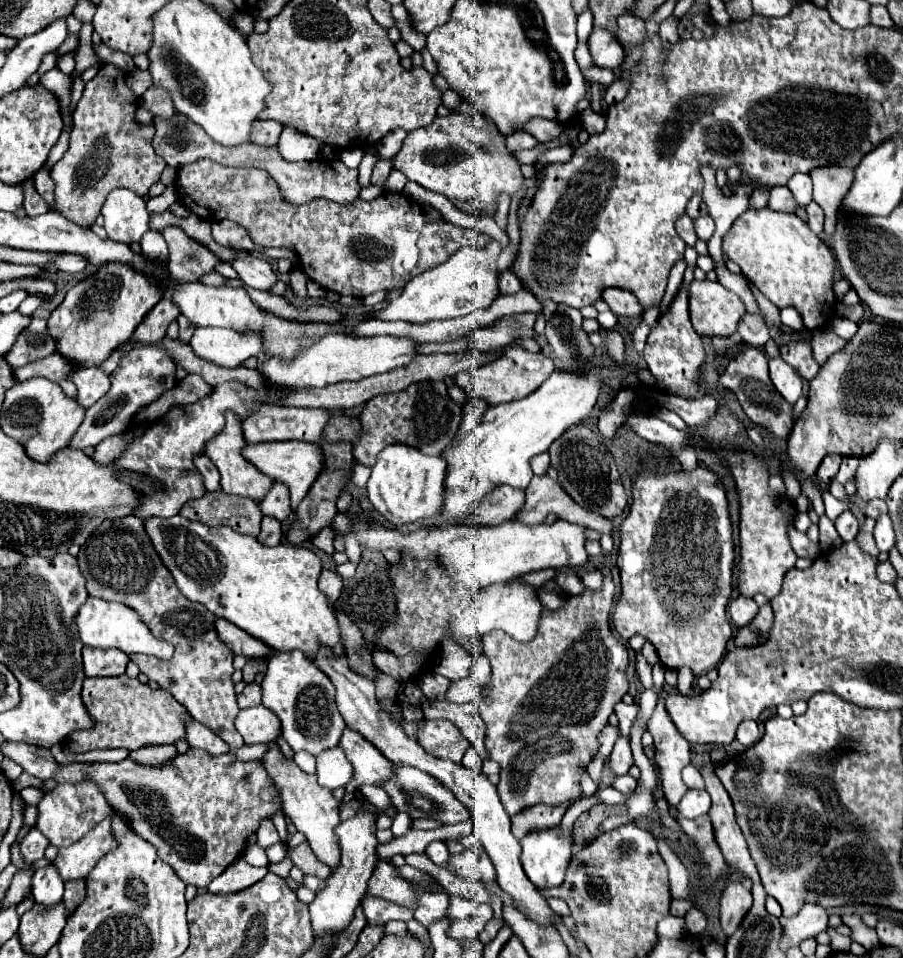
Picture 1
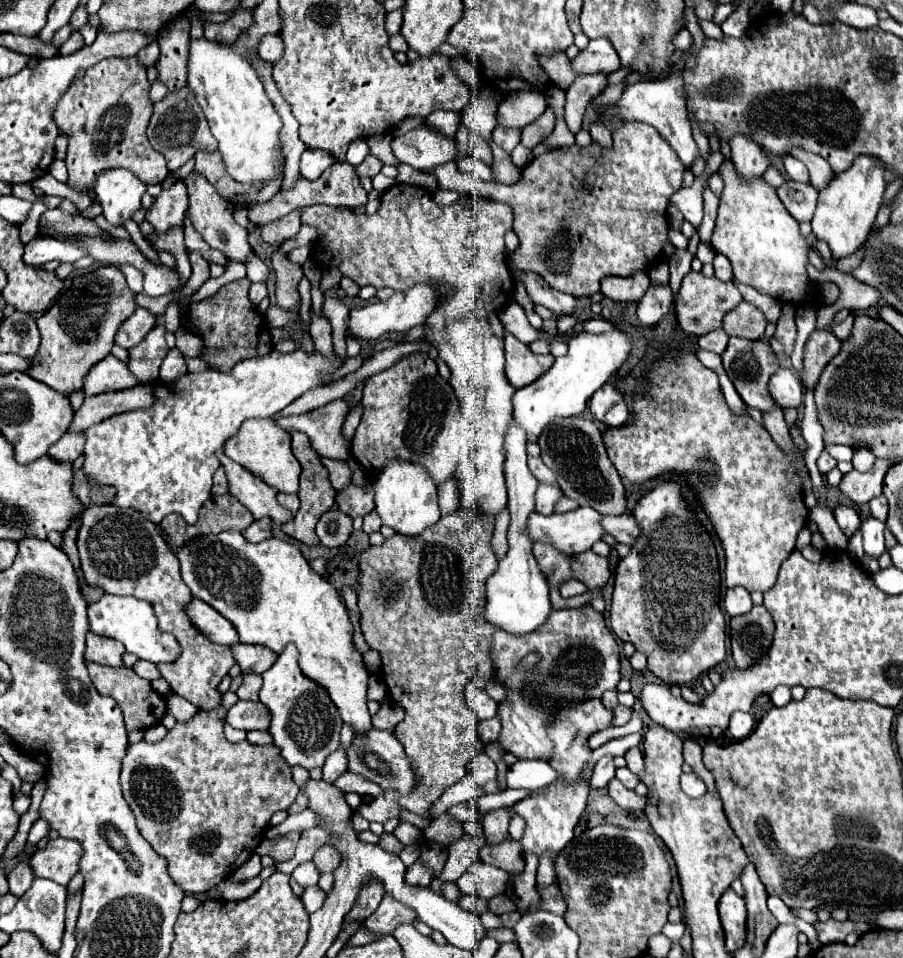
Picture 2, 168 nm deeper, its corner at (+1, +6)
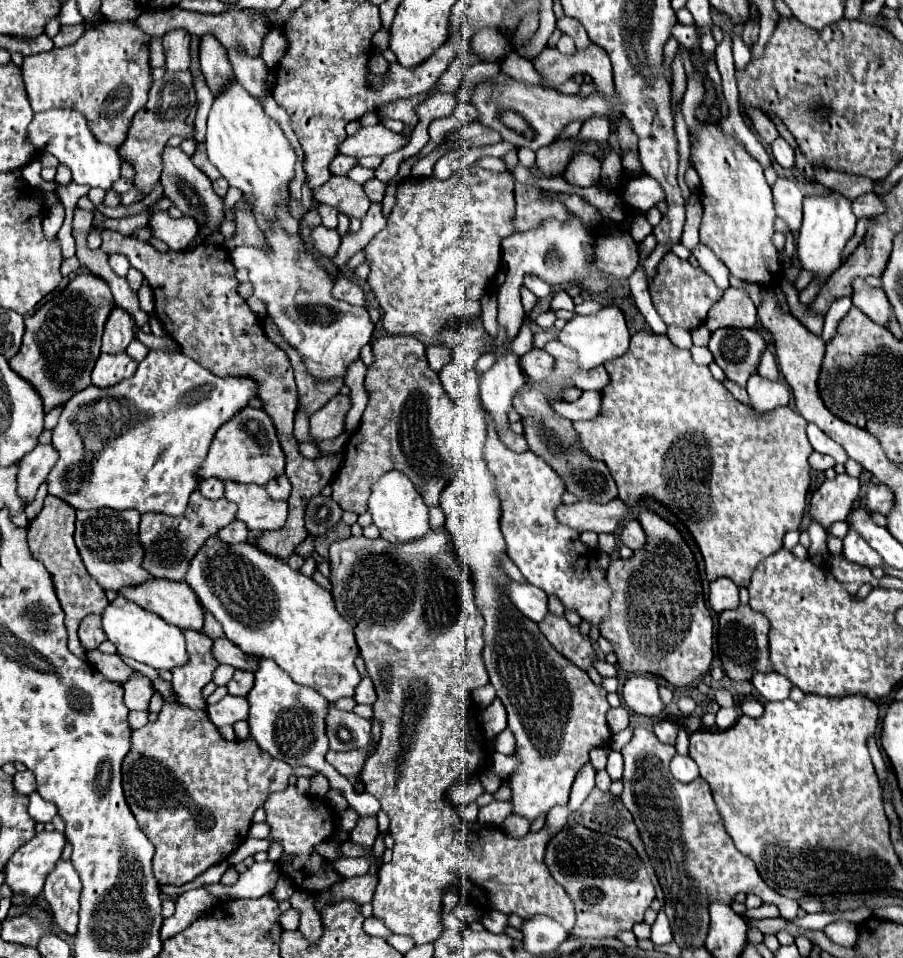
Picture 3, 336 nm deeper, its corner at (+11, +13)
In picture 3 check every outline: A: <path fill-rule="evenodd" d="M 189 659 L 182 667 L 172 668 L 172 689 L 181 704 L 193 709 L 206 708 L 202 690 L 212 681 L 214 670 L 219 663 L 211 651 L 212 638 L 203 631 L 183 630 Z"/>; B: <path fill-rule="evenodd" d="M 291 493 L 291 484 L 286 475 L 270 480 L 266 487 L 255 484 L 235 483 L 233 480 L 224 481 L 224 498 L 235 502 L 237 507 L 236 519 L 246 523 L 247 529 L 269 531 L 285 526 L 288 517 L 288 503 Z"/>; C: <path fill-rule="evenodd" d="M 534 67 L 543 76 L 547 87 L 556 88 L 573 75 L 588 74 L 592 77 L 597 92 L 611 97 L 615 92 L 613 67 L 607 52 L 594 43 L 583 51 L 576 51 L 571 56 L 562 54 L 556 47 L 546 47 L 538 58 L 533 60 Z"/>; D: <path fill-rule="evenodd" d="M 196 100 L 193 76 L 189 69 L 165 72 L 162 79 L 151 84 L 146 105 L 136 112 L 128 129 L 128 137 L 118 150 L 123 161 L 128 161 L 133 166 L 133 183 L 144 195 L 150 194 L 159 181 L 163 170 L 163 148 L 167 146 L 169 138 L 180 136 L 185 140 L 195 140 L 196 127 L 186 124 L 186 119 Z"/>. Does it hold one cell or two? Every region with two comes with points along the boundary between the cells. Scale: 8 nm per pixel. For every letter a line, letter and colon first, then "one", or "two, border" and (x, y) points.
A: one
B: two, border (266, 487), (265, 490), (274, 499), (286, 502)
C: one
D: one

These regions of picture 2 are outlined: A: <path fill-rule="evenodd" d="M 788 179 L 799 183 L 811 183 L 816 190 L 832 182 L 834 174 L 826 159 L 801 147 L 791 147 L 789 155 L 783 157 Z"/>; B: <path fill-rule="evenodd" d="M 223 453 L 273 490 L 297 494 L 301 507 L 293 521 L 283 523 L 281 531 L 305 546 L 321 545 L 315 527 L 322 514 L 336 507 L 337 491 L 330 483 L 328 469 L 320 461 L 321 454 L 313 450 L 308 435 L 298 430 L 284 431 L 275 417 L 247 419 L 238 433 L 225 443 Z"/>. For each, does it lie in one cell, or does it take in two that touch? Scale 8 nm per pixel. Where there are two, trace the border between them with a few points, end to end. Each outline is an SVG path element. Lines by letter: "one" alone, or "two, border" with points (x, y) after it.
A: two, border (789, 154), (797, 158), (807, 168), (809, 182)
B: two, border (289, 431), (292, 454), (300, 467), (297, 493)

